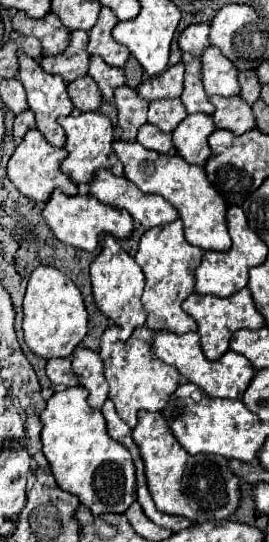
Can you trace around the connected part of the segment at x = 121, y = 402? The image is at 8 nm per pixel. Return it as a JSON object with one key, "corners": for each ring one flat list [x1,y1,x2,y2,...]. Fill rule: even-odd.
{"corners":[[107,327,101,335,101,347,99,355,105,365,105,379,109,383,109,399,115,403,115,409,119,417,129,425,137,425,137,411,161,411,169,399,169,395,175,391,179,383,179,371,175,367,163,363,153,355,151,349,151,329,139,327,135,333,127,339,127,343,119,341,117,327]]}

